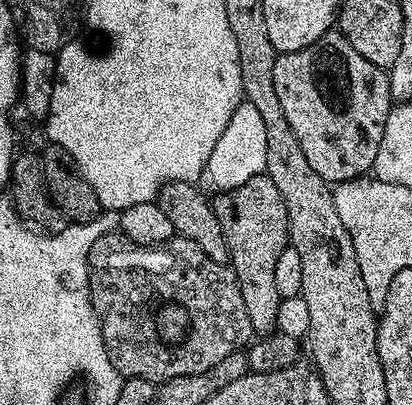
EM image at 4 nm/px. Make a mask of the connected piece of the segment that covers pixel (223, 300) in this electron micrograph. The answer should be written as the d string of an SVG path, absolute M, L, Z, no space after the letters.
M113 234L95 240L89 259L89 299L101 325L107 356L111 356L111 364L115 364L122 379L170 382L176 378L205 376L212 366L231 357L240 346L248 347L254 337L251 316L247 316L232 269L211 260L199 244L180 236L164 246L154 247L136 246L130 238Z

